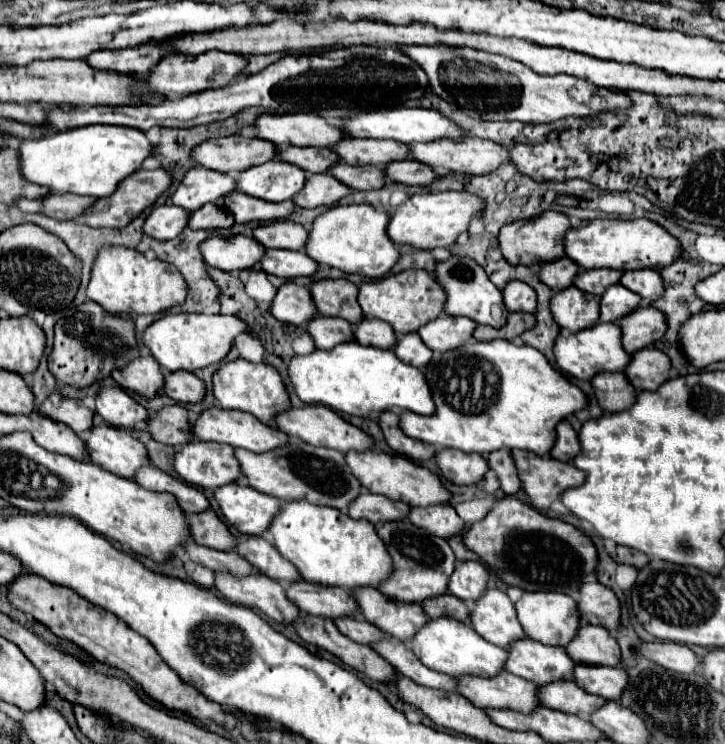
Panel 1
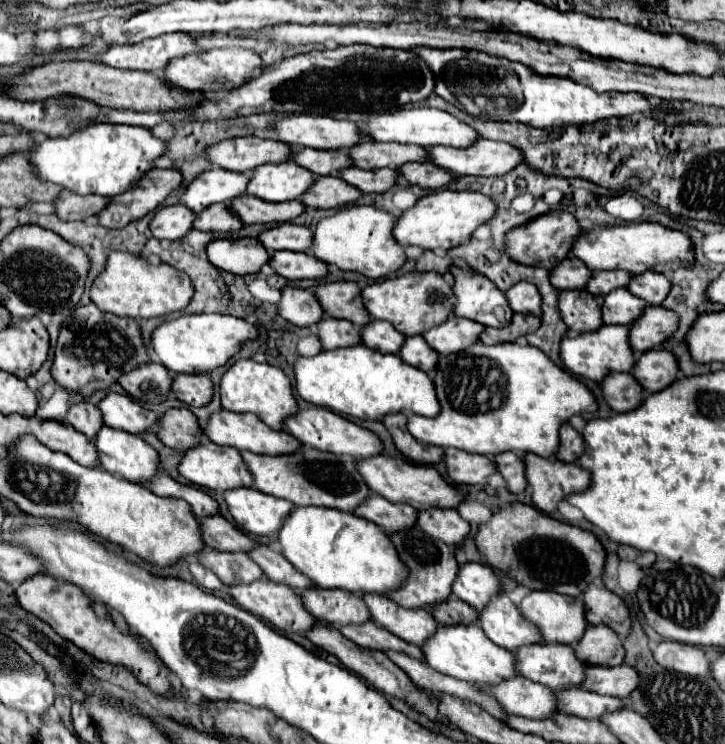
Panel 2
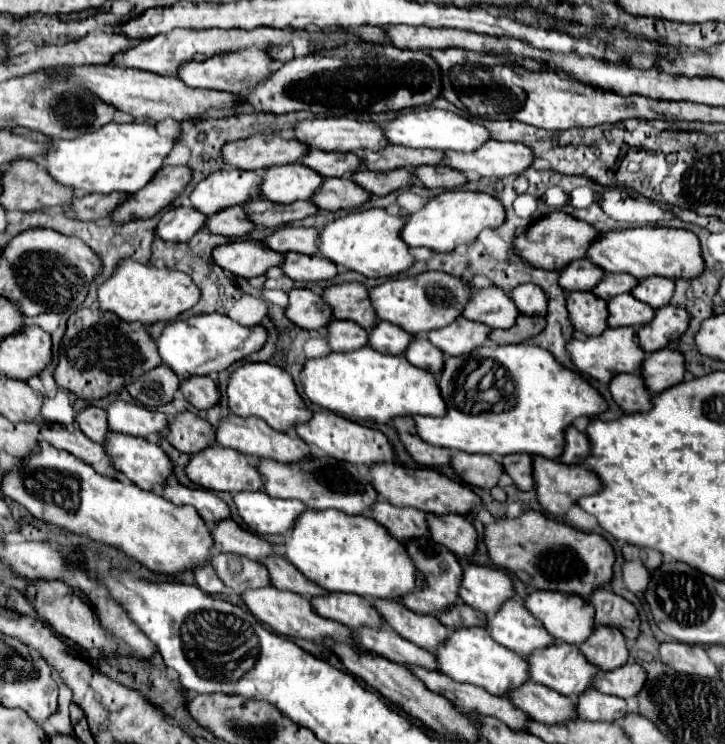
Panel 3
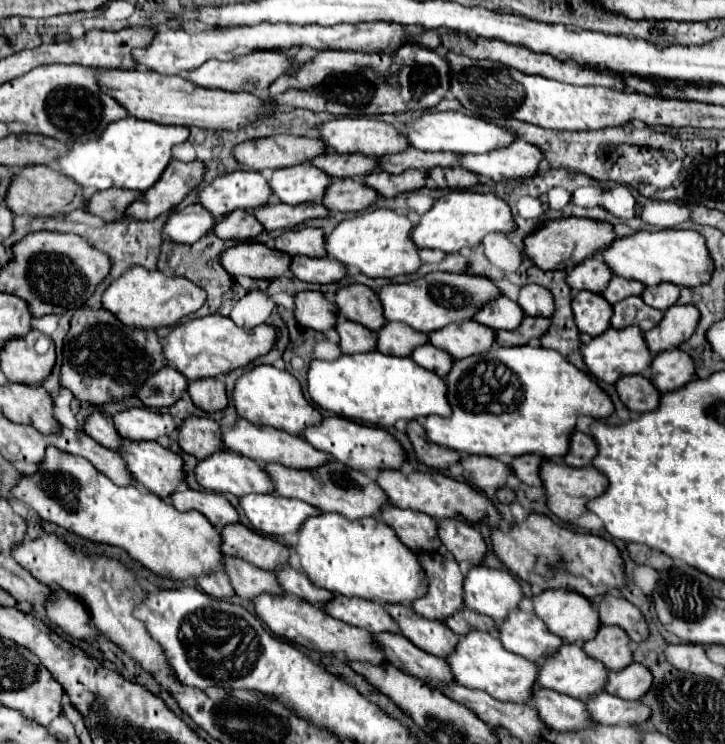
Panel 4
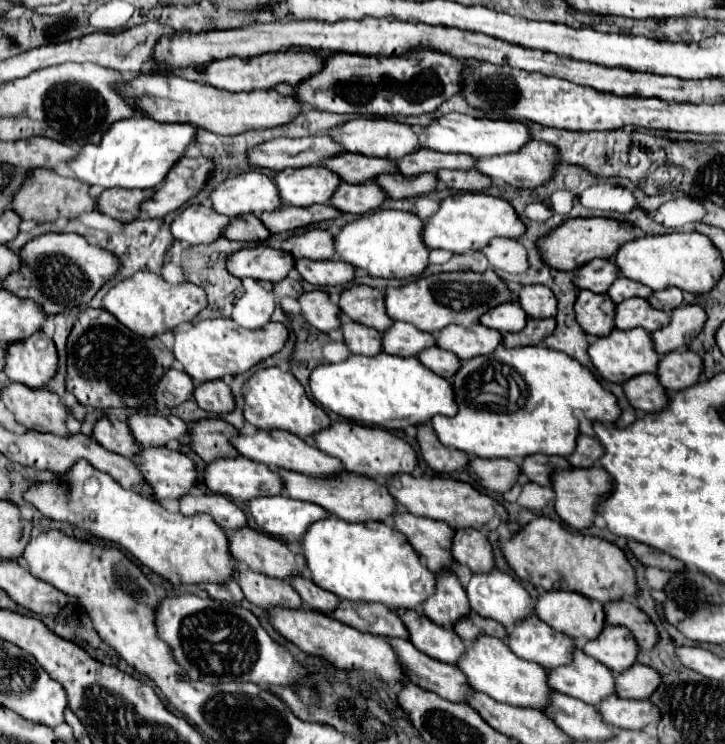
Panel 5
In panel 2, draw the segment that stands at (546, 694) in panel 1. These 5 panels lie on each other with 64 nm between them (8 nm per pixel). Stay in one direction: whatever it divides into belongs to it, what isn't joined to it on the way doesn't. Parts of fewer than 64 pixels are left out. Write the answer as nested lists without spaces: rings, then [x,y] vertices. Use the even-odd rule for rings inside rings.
[[[584,688],[560,690],[556,692],[556,698],[558,698],[560,712],[588,718],[588,720],[600,720],[604,712],[614,712],[616,708],[624,708],[624,700],[588,692]]]

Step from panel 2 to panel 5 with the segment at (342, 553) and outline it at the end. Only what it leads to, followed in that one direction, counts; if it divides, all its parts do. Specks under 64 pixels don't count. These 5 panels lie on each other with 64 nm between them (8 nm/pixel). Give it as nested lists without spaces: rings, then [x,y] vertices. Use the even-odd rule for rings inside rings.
[[[336,516],[314,522],[302,538],[302,554],[306,556],[312,580],[350,602],[384,604],[390,610],[420,608],[424,600],[436,592],[436,574],[422,566],[416,550],[396,528],[386,522],[352,524]]]

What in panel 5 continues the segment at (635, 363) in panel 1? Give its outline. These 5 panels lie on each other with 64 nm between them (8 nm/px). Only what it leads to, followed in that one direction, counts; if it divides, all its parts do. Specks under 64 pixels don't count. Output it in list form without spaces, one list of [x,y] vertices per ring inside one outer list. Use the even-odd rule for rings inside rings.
[[[674,350],[660,360],[656,374],[668,392],[678,392],[700,382],[702,364],[692,350]]]

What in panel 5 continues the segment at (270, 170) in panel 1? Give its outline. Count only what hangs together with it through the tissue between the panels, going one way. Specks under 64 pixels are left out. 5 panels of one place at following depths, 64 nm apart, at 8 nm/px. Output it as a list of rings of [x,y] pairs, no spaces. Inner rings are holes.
[[[322,164],[298,170],[282,170],[276,176],[280,198],[290,206],[328,204],[340,182],[340,176]]]

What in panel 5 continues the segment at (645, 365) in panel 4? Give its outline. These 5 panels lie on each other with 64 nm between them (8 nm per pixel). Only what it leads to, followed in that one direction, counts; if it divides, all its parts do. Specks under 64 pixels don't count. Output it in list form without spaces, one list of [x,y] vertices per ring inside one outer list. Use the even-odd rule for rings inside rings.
[[[632,328],[626,332],[614,330],[610,336],[600,338],[596,344],[592,344],[588,348],[588,354],[590,354],[596,370],[600,372],[600,376],[610,382],[618,382],[618,384],[624,384],[632,376],[638,376],[644,372],[656,372],[658,362],[660,362],[660,356],[654,350],[650,332],[644,328]]]

